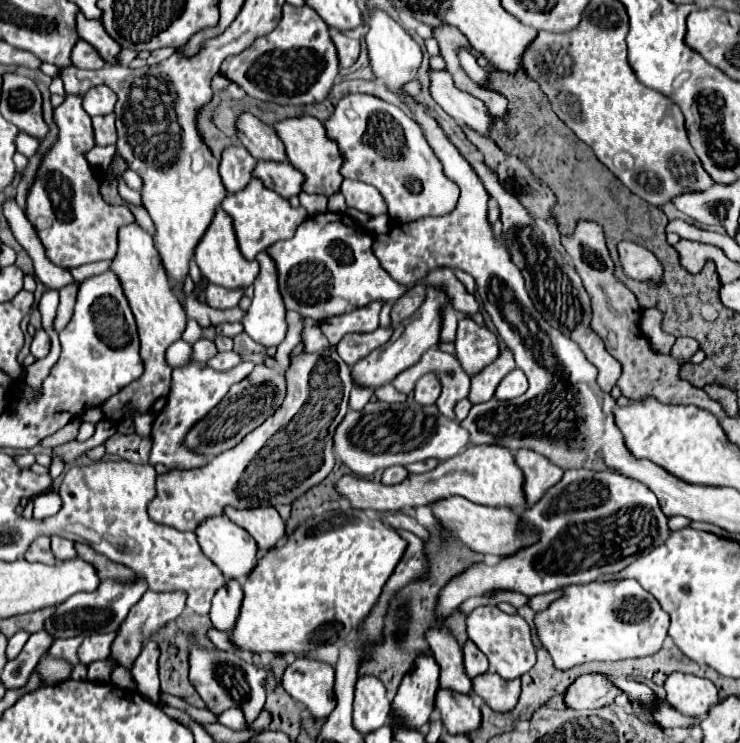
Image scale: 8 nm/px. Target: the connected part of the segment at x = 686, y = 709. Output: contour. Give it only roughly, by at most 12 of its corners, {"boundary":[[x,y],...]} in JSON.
{"boundary":[[690,673],[668,675],[668,705],[704,717],[718,703],[714,683]]}

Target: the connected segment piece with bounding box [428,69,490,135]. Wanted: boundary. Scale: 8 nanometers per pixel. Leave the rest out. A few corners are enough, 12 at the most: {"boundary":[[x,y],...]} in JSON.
{"boundary":[[428,71],[432,99],[458,123],[488,135],[484,103]]}

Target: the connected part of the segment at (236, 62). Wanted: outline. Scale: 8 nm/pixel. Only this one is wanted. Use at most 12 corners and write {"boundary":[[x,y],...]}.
{"boundary":[[308,5],[220,65],[250,97],[324,101],[340,65]]}

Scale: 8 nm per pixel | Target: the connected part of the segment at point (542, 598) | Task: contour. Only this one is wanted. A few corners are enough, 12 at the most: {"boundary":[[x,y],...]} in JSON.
{"boundary":[[562,591],[536,595],[530,607],[536,613],[548,609],[552,601],[562,597]]}

